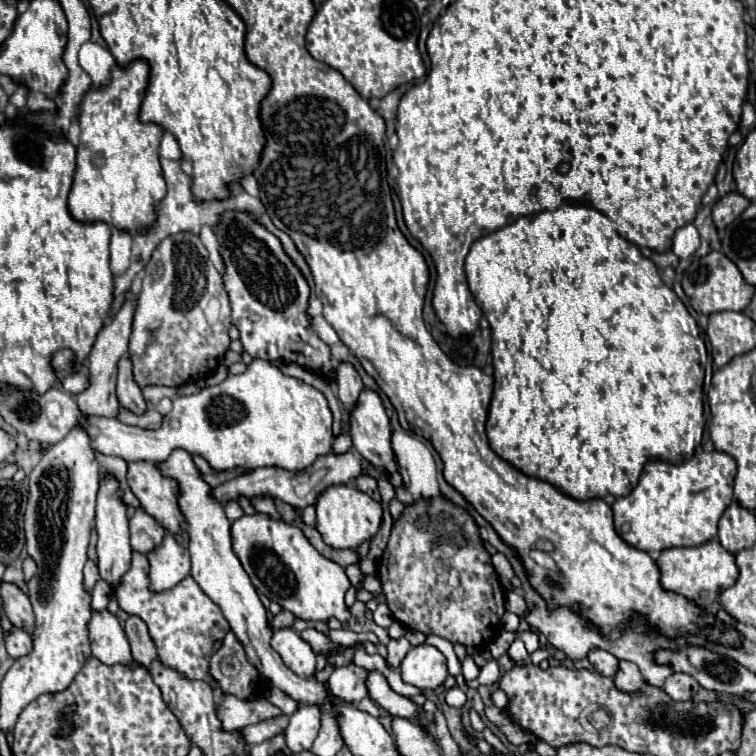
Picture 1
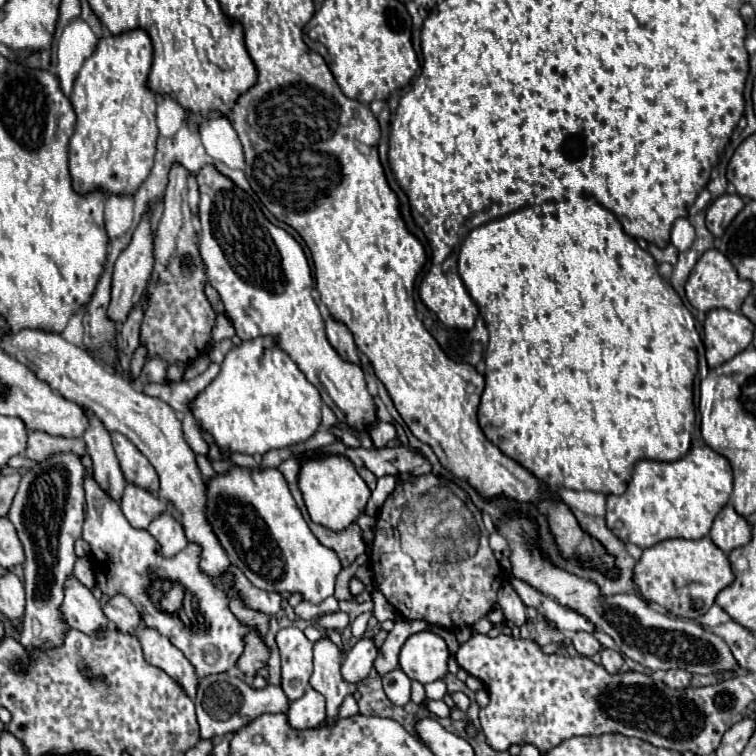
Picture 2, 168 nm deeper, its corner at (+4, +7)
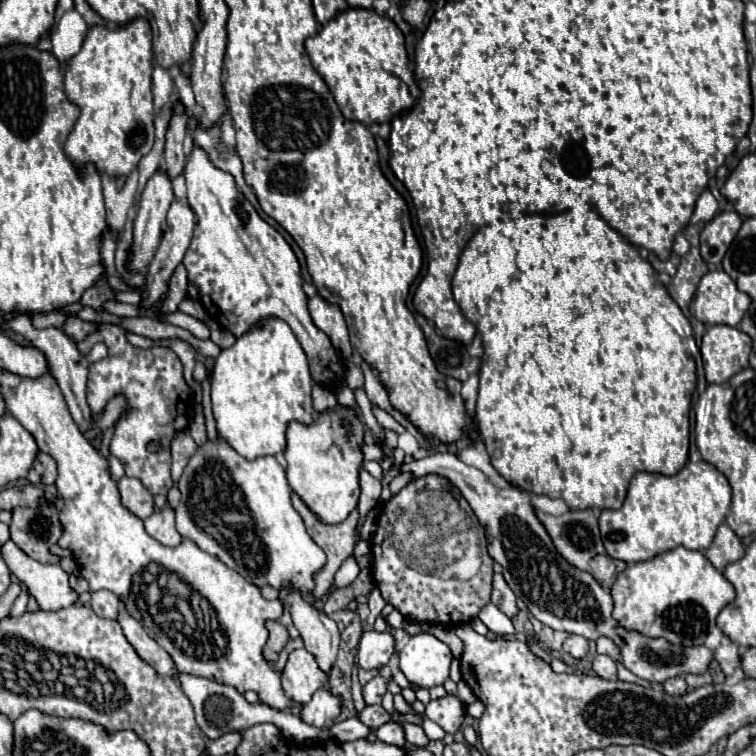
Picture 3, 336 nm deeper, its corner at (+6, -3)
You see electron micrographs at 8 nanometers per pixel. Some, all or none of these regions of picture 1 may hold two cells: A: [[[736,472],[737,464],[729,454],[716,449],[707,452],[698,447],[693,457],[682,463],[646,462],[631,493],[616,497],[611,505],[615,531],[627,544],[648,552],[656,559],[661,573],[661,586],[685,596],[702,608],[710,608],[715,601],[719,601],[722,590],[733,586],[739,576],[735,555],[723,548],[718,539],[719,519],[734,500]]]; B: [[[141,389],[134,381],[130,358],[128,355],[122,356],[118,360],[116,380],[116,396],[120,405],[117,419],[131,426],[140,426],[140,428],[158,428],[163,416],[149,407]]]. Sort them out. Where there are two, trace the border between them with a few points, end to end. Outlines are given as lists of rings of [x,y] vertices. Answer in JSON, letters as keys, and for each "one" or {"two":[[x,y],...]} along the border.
{"A":{"two":[[717,537],[713,537],[699,545],[667,547],[655,558]]},"B":{"two":[[120,407],[136,414],[142,414],[149,408]]}}

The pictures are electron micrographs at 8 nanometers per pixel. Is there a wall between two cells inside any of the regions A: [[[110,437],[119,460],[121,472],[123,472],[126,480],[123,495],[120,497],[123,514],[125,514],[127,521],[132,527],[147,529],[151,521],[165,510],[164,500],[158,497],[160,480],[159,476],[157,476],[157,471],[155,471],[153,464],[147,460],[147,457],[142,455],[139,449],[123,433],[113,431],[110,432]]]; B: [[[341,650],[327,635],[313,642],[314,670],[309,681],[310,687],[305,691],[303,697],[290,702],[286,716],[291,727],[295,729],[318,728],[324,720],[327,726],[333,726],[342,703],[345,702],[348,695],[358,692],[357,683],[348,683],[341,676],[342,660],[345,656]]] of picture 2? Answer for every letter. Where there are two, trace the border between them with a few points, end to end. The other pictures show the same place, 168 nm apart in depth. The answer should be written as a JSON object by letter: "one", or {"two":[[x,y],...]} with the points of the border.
{"A":{"two":[[126,482],[133,481],[157,494]]},"B":{"two":[[310,686],[325,699],[326,719]]}}

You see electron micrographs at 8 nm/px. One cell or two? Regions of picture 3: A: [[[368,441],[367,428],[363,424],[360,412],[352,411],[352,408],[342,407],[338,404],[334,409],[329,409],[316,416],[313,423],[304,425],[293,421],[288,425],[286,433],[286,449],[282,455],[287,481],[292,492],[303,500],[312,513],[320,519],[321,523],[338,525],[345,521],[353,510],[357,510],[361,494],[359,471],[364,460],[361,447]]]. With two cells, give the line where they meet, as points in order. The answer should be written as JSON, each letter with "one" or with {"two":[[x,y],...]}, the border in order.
{"A":"one"}

